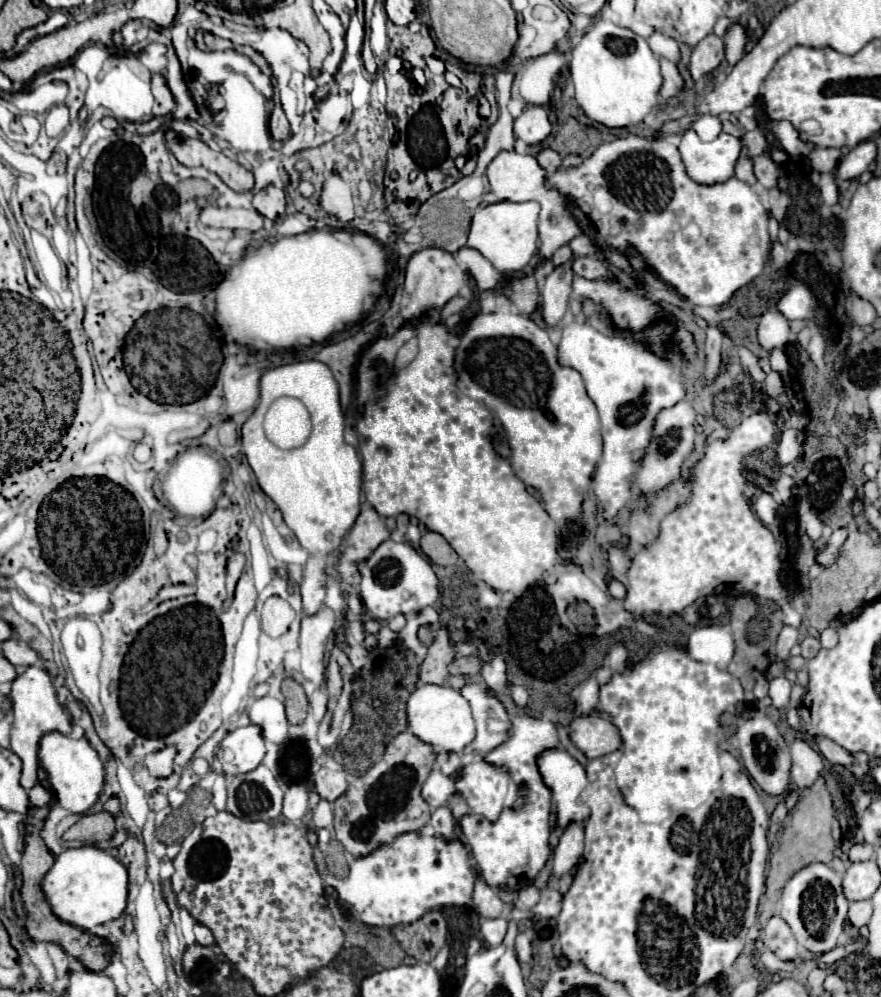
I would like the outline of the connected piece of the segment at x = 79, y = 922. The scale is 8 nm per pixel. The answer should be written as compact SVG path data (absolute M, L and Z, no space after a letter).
M82 846L64 850L46 872L42 880L42 892L52 912L72 926L90 930L98 924L116 920L128 898L128 870L110 854L96 846Z

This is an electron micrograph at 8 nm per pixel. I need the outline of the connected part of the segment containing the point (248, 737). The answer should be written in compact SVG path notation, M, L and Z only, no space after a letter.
M246 726L230 732L218 746L216 760L226 776L246 774L254 770L266 754L264 738L258 726Z

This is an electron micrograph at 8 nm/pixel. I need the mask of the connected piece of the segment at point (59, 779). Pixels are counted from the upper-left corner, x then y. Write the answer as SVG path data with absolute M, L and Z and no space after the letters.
M48 732L38 744L38 762L48 774L58 806L68 812L84 814L100 798L104 788L104 764L86 738L76 740L60 732Z

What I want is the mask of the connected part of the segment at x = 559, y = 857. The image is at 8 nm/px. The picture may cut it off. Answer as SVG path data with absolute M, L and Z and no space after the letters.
M570 824L560 836L558 846L554 848L552 876L558 880L568 874L580 860L584 850L584 824Z

